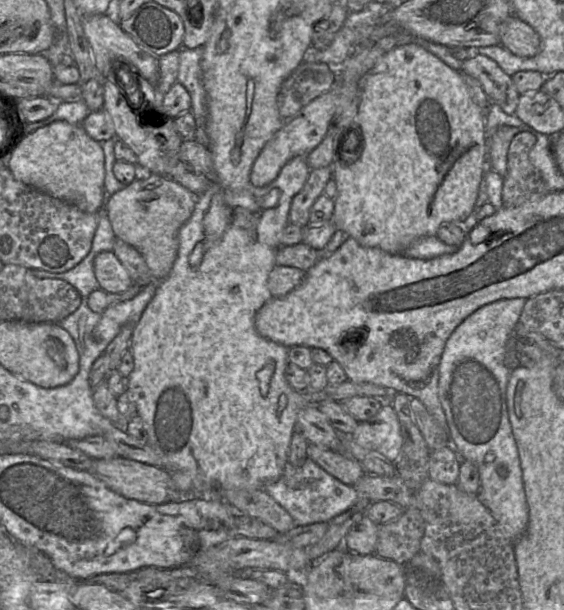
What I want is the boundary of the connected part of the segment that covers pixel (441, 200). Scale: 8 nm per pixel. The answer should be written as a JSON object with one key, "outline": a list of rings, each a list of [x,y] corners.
{"outline":[[[408,43],[406,45],[395,46],[392,50],[390,50],[387,54],[385,54],[368,73],[366,73],[361,78],[358,111],[357,111],[357,115],[355,118],[355,125],[359,128],[359,131],[361,133],[361,142],[359,142],[358,152],[355,156],[355,162],[351,164],[346,164],[340,161],[341,159],[340,152],[337,152],[337,150],[335,149],[334,161],[330,166],[332,179],[336,182],[336,187],[337,187],[337,193],[334,198],[334,212],[333,212],[333,219],[332,219],[336,227],[336,230],[342,231],[345,235],[347,235],[347,237],[353,238],[363,247],[377,248],[392,255],[401,255],[404,252],[404,250],[408,248],[415,240],[422,238],[422,237],[436,236],[439,227],[444,223],[473,222],[472,216],[476,212],[475,203],[476,203],[476,199],[478,196],[478,190],[479,190],[480,183],[484,178],[484,162],[487,161],[486,141],[485,141],[485,133],[484,133],[485,116],[483,116],[480,108],[476,105],[476,103],[472,99],[467,86],[463,82],[462,75],[463,73],[461,73],[460,71],[451,69],[449,66],[447,66],[445,63],[443,63],[433,54],[426,51],[424,48],[418,45],[415,45],[415,44]]]}

